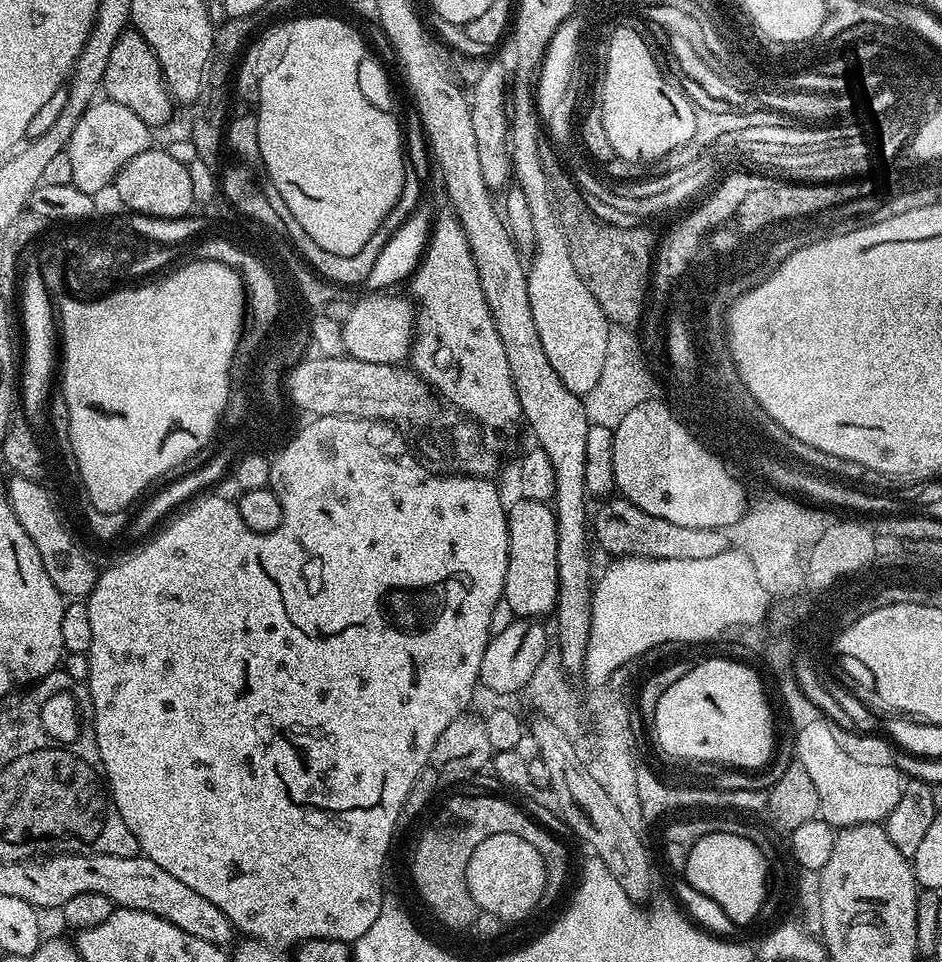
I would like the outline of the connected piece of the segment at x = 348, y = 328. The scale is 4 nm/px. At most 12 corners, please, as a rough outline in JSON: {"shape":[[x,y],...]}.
{"shape":[[400,296],[356,300],[342,329],[354,360],[409,359],[413,305]]}

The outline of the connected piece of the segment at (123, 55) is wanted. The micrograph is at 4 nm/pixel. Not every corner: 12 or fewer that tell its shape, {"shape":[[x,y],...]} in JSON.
{"shape":[[120,33],[102,92],[156,130],[174,101],[154,50]]}

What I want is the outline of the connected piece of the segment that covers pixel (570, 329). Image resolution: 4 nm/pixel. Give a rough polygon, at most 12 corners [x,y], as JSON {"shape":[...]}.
{"shape":[[549,169],[519,180],[534,221],[527,265],[538,338],[562,386],[584,397],[607,316],[569,263]]}

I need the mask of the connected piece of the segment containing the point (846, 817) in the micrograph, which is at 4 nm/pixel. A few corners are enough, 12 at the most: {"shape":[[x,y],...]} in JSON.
{"shape":[[821,718],[797,731],[794,756],[837,830],[880,824],[902,773],[854,762]]}

